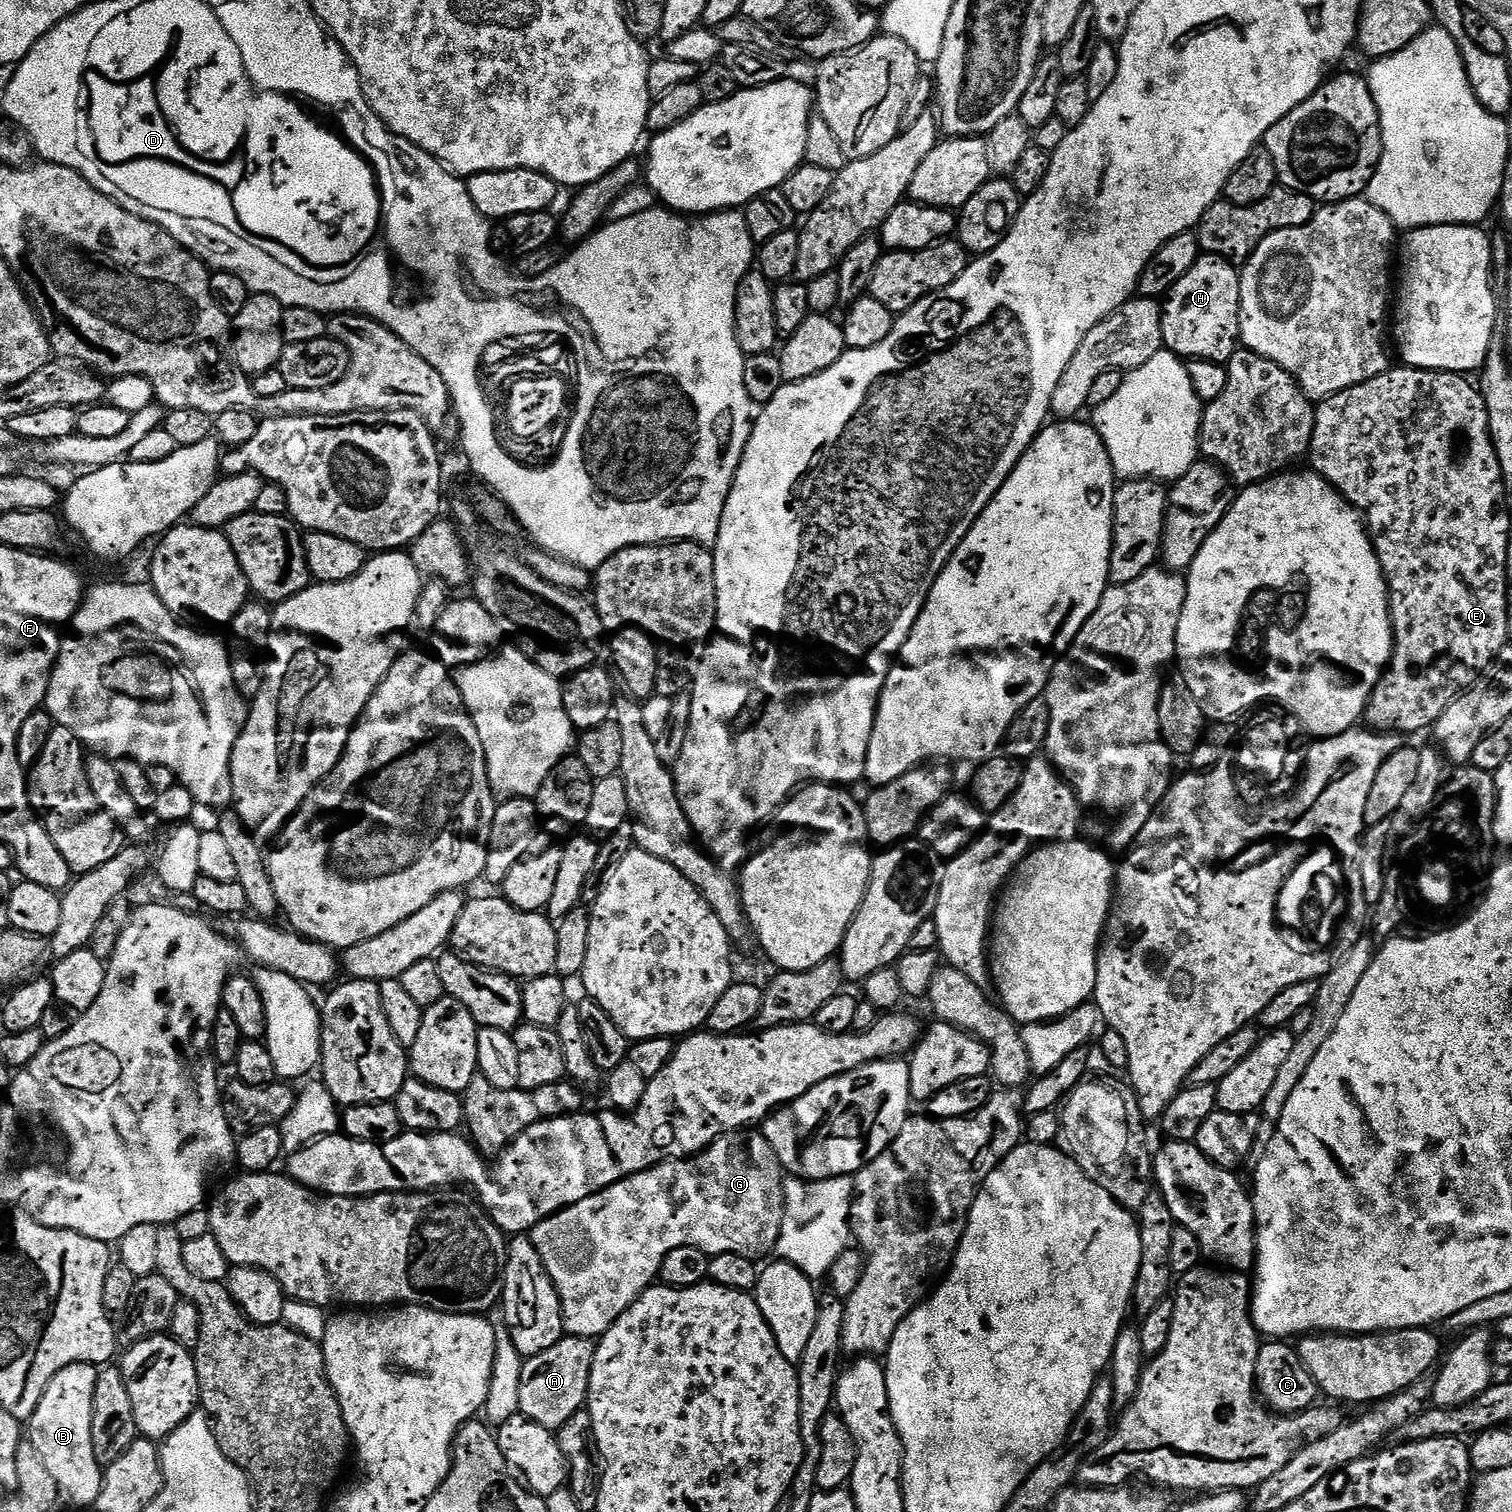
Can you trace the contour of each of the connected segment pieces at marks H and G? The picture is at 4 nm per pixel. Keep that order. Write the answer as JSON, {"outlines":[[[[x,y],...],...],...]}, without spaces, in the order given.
{"outlines":[[[[1200,255],[1194,266],[1190,266],[1190,270],[1186,270],[1186,274],[1182,274],[1168,295],[1163,297],[1162,338],[1164,348],[1181,358],[1227,365],[1228,359],[1237,352],[1240,339],[1240,273],[1237,265],[1221,256]]],[[[763,1131],[730,1132],[719,1136],[705,1152],[687,1160],[668,1160],[634,1174],[614,1186],[582,1198],[574,1206],[538,1222],[530,1238],[546,1266],[546,1274],[558,1290],[564,1331],[569,1336],[599,1338],[634,1301],[653,1287],[662,1258],[678,1246],[694,1246],[709,1258],[718,1254],[742,1254],[759,1261],[776,1247],[784,1221],[786,1173]]]]}

